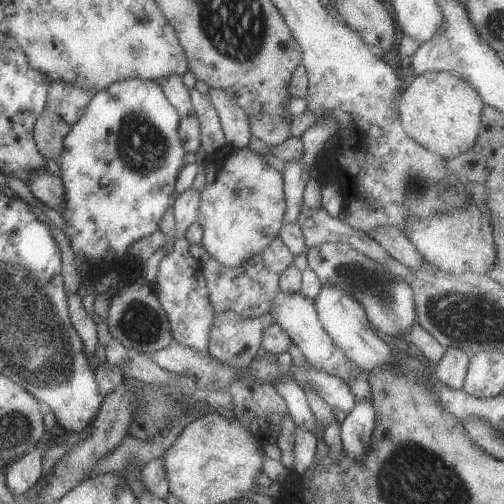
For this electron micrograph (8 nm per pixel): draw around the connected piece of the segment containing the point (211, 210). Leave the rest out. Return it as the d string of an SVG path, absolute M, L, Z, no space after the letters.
M248 146L232 148L215 166L214 182L200 193L197 222L203 230L201 243L214 260L226 268L236 268L279 236L287 210L284 176Z

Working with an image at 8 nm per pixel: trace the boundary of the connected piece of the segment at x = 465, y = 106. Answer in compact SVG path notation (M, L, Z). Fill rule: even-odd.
M448 71L424 72L424 74L416 76L410 82L410 86L404 87L402 96L398 100L398 112L400 112L400 122L404 132L412 140L416 140L420 146L445 159L468 153L476 144L484 107L484 101L478 91L471 84L468 84L468 81Z

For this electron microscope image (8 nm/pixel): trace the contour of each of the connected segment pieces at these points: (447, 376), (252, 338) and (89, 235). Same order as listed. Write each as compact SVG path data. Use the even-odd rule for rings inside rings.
M447 348L442 360L433 368L435 377L448 388L463 390L469 366L469 354L460 349Z
M233 310L215 314L214 325L210 328L209 354L212 354L212 358L216 358L216 360L220 360L232 368L244 368L254 358L257 358L258 351L262 348L262 334L272 324L276 324L276 320L270 312L264 313L258 318L242 318Z
M132 78L128 80L120 80L120 82L115 82L111 84L110 87L99 90L96 93L94 99L90 106L88 107L88 112L83 119L80 120L78 124L72 130L72 134L67 138L67 150L64 151L62 155L61 176L65 182L66 186L66 196L68 196L68 210L66 210L66 222L68 222L68 228L64 230L67 234L71 244L73 245L73 250L76 254L76 261L78 266L82 264L92 264L91 272L98 273L104 272L107 269L116 267L120 262L124 263L126 260L126 252L128 246L132 243L141 240L144 236L154 234L160 230L160 220L162 216L172 207L176 202L177 196L176 192L176 180L180 176L180 171L185 167L184 156L186 155L186 150L180 140L179 136L179 124L181 116L172 103L168 100L168 97L164 94L162 87L159 85L158 81L153 80L142 80L140 78Z

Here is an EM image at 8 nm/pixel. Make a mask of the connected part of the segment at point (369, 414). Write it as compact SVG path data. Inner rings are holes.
M360 400L346 414L340 425L340 440L350 460L362 460L372 445L372 433L376 426L376 411L368 400Z

